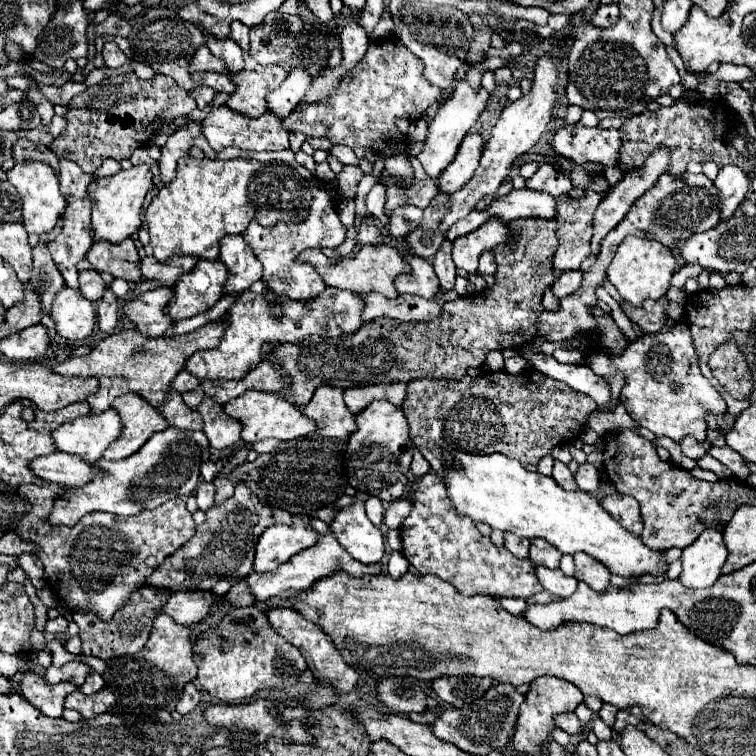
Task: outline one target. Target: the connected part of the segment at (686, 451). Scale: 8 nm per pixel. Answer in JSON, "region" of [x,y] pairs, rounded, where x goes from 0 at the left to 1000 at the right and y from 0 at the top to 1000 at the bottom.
{"region":[[[910,577],[910,579],[905,579],[902,585],[899,585],[899,590],[902,590],[902,601],[905,603],[910,603],[910,606],[929,606],[939,593],[942,593],[942,587],[937,585],[937,582],[931,582],[931,585],[921,585],[921,582],[915,582],[915,577]]]}

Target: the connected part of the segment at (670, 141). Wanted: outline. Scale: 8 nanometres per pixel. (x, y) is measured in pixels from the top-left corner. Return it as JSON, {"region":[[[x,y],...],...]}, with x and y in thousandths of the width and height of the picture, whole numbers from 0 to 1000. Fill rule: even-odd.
{"region":[[[947,127],[942,132],[926,132],[923,138],[907,138],[899,130],[886,143],[873,143],[870,148],[854,146],[844,153],[825,159],[825,164],[820,169],[820,180],[825,185],[825,193],[820,201],[820,225],[831,228],[836,222],[844,222],[852,217],[854,206],[865,196],[884,193],[889,198],[889,214],[886,214],[884,228],[892,233],[899,233],[907,225],[910,214],[934,214],[934,212],[942,212],[950,220],[958,220],[966,214],[979,217],[989,228],[992,214],[987,212],[987,206],[960,190],[960,177],[968,169],[963,148],[966,148],[966,143],[963,143],[960,132],[952,127]]]}

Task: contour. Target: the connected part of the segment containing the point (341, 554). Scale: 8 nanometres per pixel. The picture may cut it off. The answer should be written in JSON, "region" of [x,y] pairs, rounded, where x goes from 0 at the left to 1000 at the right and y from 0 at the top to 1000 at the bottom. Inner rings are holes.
{"region":[[[431,706],[431,709],[423,709],[413,725],[394,730],[392,735],[386,735],[386,741],[370,746],[362,757],[333,757],[331,762],[323,765],[323,770],[328,772],[328,778],[333,778],[333,786],[339,788],[341,796],[352,796],[381,780],[397,783],[397,780],[413,775],[413,770],[423,767],[423,762],[437,762],[444,754],[458,754],[463,762],[481,762],[481,759],[503,759],[505,749],[503,746],[492,746],[492,749],[476,746],[460,730],[455,730],[455,725],[450,725],[450,720],[444,717],[444,712],[439,706]]]}

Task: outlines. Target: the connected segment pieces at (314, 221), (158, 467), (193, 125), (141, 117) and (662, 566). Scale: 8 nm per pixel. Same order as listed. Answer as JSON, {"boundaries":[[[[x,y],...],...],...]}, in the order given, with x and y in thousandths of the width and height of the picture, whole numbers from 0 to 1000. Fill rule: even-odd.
{"boundaries":[[[[405,238],[407,251],[413,254],[413,267],[407,275],[407,286],[394,294],[394,296],[362,296],[357,299],[347,299],[339,291],[333,291],[325,302],[325,307],[320,310],[323,317],[331,323],[331,328],[336,331],[336,336],[341,339],[341,344],[349,352],[349,376],[362,384],[370,392],[381,392],[384,397],[410,397],[418,394],[426,384],[429,384],[429,373],[423,368],[423,362],[418,360],[418,354],[413,354],[413,349],[394,349],[392,339],[405,331],[405,328],[439,328],[455,320],[458,315],[458,299],[450,294],[447,286],[447,275],[444,275],[444,262],[437,257],[437,251],[431,246],[421,246],[413,243],[410,238]]],[[[220,566],[206,571],[180,601],[169,608],[143,611],[130,608],[127,616],[138,622],[138,630],[127,630],[119,640],[108,646],[87,646],[85,653],[74,661],[66,680],[66,693],[98,696],[111,680],[135,675],[159,683],[177,683],[193,672],[209,672],[214,664],[228,659],[249,656],[259,648],[265,638],[265,614],[267,598],[278,593],[270,571],[254,571],[241,566]]],[[[249,159],[238,172],[233,172],[220,193],[214,196],[214,206],[212,206],[212,230],[214,230],[214,241],[222,243],[230,230],[233,230],[233,214],[249,204],[249,198],[257,193],[257,183],[267,180],[267,164],[262,159]]],[[[167,95],[119,114],[98,127],[90,143],[90,169],[63,196],[74,206],[98,212],[111,228],[124,228],[140,209],[172,209],[172,204],[190,193],[214,167],[228,164],[233,156],[246,156],[259,143],[259,132],[225,101],[206,98],[201,106],[185,106],[177,95]]],[[[603,598],[603,614],[603,619],[587,619],[590,651],[603,680],[664,704],[677,704],[688,712],[720,712],[741,725],[743,733],[775,730],[817,762],[881,759],[884,746],[873,730],[852,722],[847,709],[828,704],[786,656],[770,648],[751,651],[741,646],[735,635],[714,624],[698,624],[667,601],[635,603]]]]}

